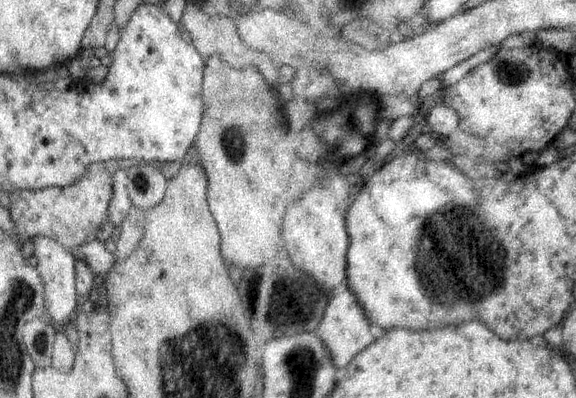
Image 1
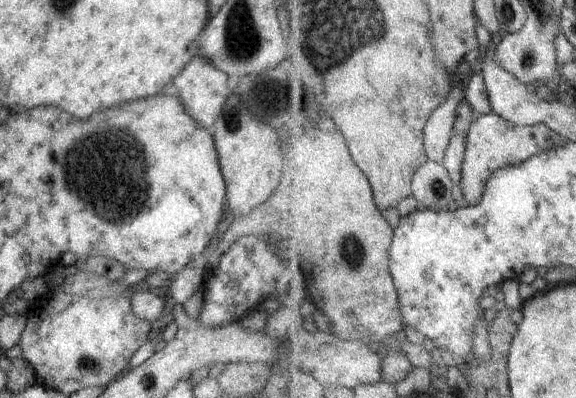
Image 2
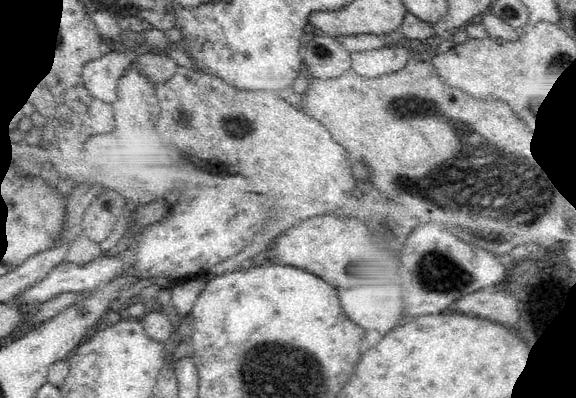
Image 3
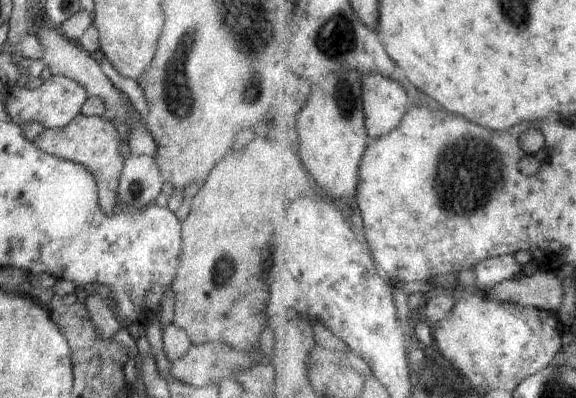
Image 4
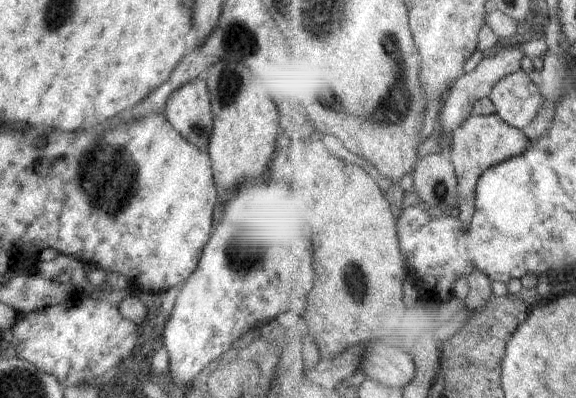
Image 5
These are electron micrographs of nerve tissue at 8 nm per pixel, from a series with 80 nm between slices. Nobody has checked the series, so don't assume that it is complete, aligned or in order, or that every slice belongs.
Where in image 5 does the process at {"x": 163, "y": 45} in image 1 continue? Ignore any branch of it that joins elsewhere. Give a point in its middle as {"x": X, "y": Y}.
{"x": 566, "y": 202}

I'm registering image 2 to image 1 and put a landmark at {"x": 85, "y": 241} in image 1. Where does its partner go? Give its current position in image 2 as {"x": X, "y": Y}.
{"x": 480, "y": 121}

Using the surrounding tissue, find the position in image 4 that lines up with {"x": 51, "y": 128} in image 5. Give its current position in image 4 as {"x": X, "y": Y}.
{"x": 524, "y": 128}

